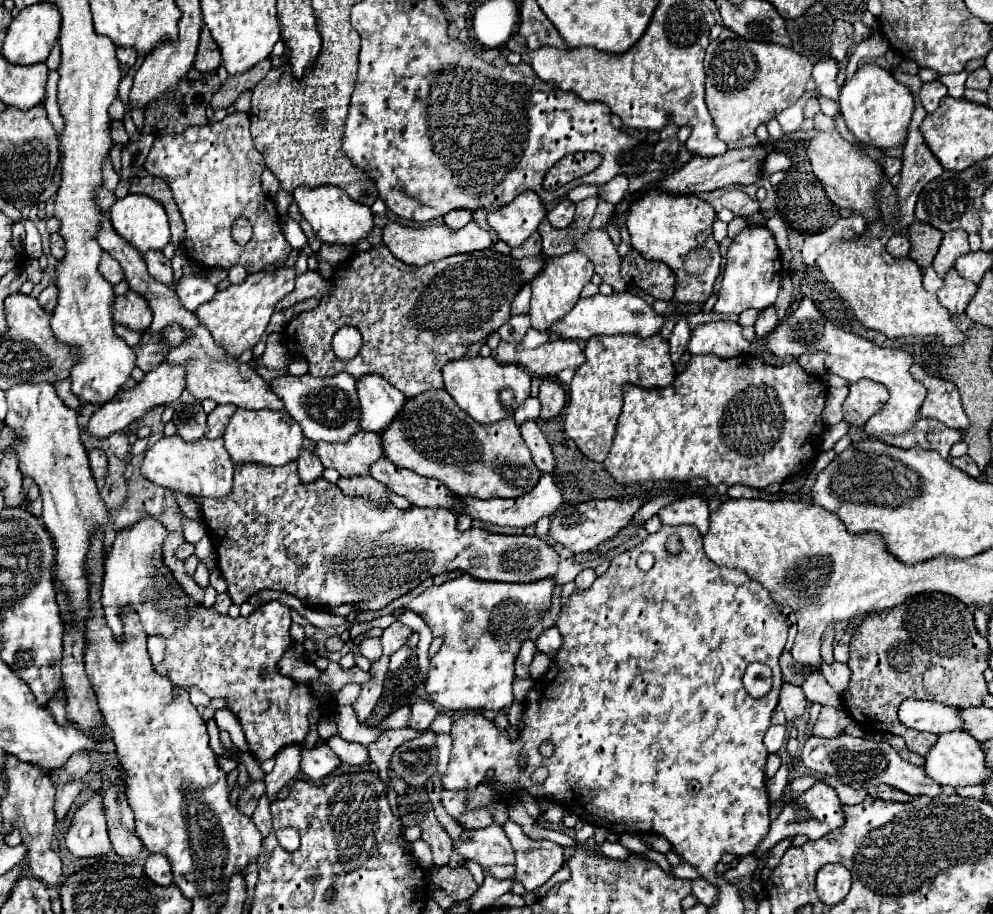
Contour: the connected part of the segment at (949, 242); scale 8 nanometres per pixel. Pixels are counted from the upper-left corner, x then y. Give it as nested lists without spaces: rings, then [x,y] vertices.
[[[960,229],[956,231],[950,231],[950,233],[944,233],[944,239],[942,239],[942,245],[936,253],[936,259],[932,263],[932,267],[936,269],[936,273],[940,277],[944,277],[948,273],[948,269],[954,267],[956,259],[970,253],[970,247],[968,247],[968,235]]]

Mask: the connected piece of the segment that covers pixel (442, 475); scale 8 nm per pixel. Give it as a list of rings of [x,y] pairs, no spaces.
[[[444,389],[408,399],[402,413],[380,437],[384,455],[392,463],[412,469],[422,477],[440,479],[458,497],[514,499],[534,489],[542,477],[512,417],[496,425],[480,425]]]

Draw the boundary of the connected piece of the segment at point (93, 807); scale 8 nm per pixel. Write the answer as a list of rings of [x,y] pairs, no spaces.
[[[100,791],[94,793],[86,803],[82,803],[74,815],[72,825],[66,833],[66,847],[76,857],[100,857],[112,851],[112,841],[108,835],[108,823],[104,813],[104,801],[100,801]]]

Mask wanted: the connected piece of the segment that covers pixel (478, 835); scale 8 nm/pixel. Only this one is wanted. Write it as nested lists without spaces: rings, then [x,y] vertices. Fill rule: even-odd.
[[[490,825],[486,829],[464,829],[460,837],[454,839],[454,849],[466,861],[474,861],[484,869],[514,863],[510,839],[498,825]]]

